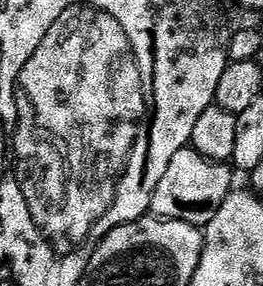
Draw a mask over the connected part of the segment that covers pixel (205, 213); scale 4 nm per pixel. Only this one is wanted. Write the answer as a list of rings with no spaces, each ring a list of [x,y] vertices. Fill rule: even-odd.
[[[189,146],[175,154],[172,162],[168,162],[168,171],[160,178],[160,186],[156,186],[156,194],[152,194],[150,212],[163,220],[179,220],[185,224],[205,226],[216,218],[216,214],[224,206],[235,187],[236,172],[229,163],[204,158]]]

